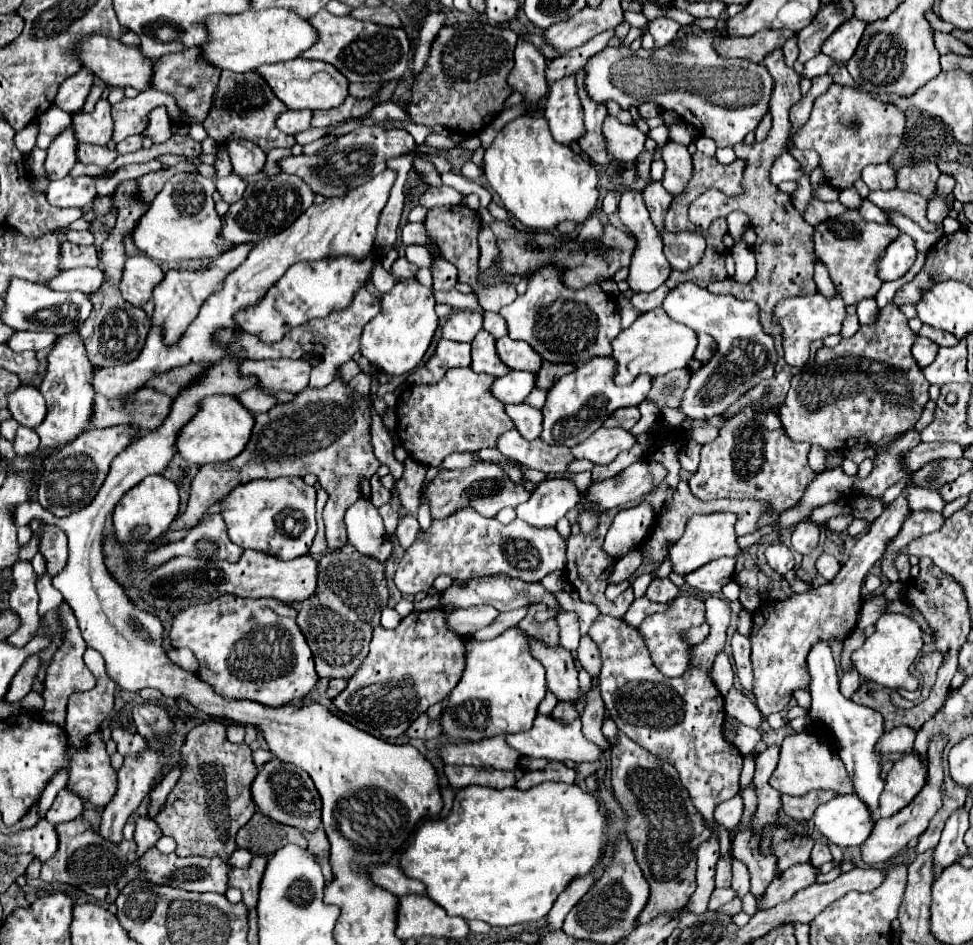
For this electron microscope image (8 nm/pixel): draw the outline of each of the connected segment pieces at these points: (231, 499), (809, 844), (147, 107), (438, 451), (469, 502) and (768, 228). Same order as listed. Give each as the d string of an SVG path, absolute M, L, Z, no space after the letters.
M278 477L278 479L258 479L236 487L222 503L222 515L228 525L228 537L242 549L254 549L274 555L282 561L290 561L308 555L310 543L316 535L316 489L308 487L300 477Z
M764 827L762 831L762 853L776 855L777 871L786 871L788 867L796 863L804 863L810 860L810 851L814 847L812 837L796 835L788 827Z
M146 89L134 99L124 99L120 103L112 105L112 119L114 119L114 135L112 135L112 139L116 143L120 143L120 141L124 141L130 135L144 133L146 115L158 105L168 107L168 115L172 119L182 117L182 113L176 107L174 99L170 95L154 91L154 89Z
M470 367L466 369L450 369L446 375L434 383L434 385L412 385L402 391L398 397L398 439L408 451L408 455L428 467L438 467L442 459L450 453L460 453L460 451L478 451L482 447L494 447L496 439L514 427L514 423L506 417L504 405L492 397L490 385L496 377L486 375L486 373L474 373Z
M474 463L466 469L454 469L454 471L440 471L430 483L422 485L422 503L430 507L432 519L444 519L446 515L452 515L460 507L472 507L482 517L496 517L496 513L504 507L518 507L530 497L530 493L524 489L524 485L514 485L510 479L506 479L504 471L498 465L492 463Z
M782 49L772 51L770 55L766 55L766 59L762 61L764 67L768 69L768 73L774 79L774 91L772 91L772 99L770 99L770 115L772 115L772 129L768 133L768 137L758 143L750 143L746 145L736 143L732 149L736 153L736 159L746 163L746 171L742 175L742 189L744 193L728 197L724 193L720 193L718 189L706 189L700 197L696 197L690 203L690 221L700 229L706 231L710 227L710 223L718 217L728 217L732 211L742 211L748 215L750 219L750 227L756 231L756 243L752 247L754 255L756 255L756 263L758 263L758 273L756 277L748 284L741 284L734 281L731 277L727 277L724 281L715 281L708 285L708 289L712 293L718 295L734 295L736 299L742 301L754 301L760 309L760 323L762 329L770 331L772 325L772 309L778 301L786 299L786 297L794 297L794 295L812 295L816 293L816 283L812 279L814 273L814 255L812 251L812 231L814 227L810 227L802 215L798 213L798 209L794 207L790 195L780 193L776 189L776 185L770 183L768 171L774 163L774 159L784 151L782 147L788 141L790 135L790 121L788 121L788 111L794 103L798 103L802 99L800 95L800 75L794 71L794 67L788 67L782 59Z

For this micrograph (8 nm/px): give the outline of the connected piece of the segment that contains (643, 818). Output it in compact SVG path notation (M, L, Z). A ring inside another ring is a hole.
M626 735L618 737L618 743L614 747L610 747L610 755L612 755L614 795L626 813L626 833L628 833L630 843L634 845L636 861L650 885L650 899L648 899L646 907L642 909L642 915L638 915L638 923L642 925L642 923L650 923L656 915L678 911L688 903L690 895L696 889L696 875L694 875L696 855L694 855L694 851L698 849L700 843L710 839L710 831L704 829L702 815L698 815L696 807L690 803L690 797L678 779L678 771L670 763L660 761L658 757L650 755L648 751L644 751L638 743L628 739Z

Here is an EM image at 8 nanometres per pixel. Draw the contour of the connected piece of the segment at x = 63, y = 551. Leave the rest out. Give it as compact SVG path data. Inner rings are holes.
M30 521L34 533L40 535L40 553L46 559L48 573L54 577L58 575L68 563L68 541L62 529L54 525L44 525L42 521Z

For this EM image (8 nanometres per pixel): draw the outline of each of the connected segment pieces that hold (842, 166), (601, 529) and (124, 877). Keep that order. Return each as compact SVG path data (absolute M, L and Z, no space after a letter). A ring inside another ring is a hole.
M832 83L824 95L814 99L810 121L794 135L794 147L814 149L820 155L826 183L834 189L848 189L866 165L886 163L898 149L904 133L904 113L892 105L874 99L866 91ZM850 121L860 121L860 129L850 129Z
M614 509L614 511L606 511L606 515L600 515L598 525L596 525L594 531L590 531L590 533L578 533L576 537L568 537L568 541L566 541L566 543L568 543L566 579L568 579L570 585L574 585L574 587L578 589L578 593L584 597L584 601L596 603L596 605L600 607L600 613L622 619L622 615L628 611L630 603L634 601L634 593L628 589L628 591L624 591L624 593L622 593L618 599L614 599L614 601L606 599L604 591L606 591L606 587L608 587L608 573L610 573L612 565L614 565L614 559L610 559L610 557L608 557L606 553L602 553L602 549L600 549L600 545L602 545L602 541L604 541L604 535L606 535L606 531L608 531L614 515L616 515L616 509Z
M78 817L70 823L56 825L58 833L58 851L42 863L40 879L46 883L58 881L78 887L80 891L92 895L98 901L114 903L116 897L122 893L126 883L144 879L148 883L180 887L186 891L214 891L224 893L228 889L228 871L230 865L218 857L178 857L176 853L162 855L156 847L150 847L142 857L136 857L136 843L122 839L118 845L102 839L84 817Z

